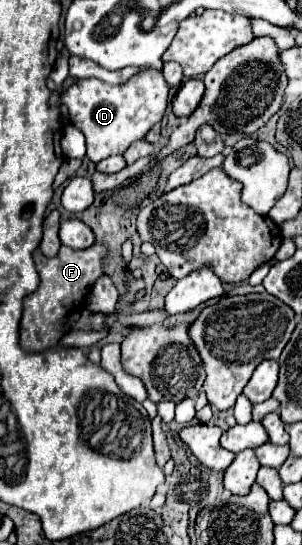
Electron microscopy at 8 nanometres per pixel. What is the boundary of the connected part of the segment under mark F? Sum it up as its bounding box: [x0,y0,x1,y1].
[18,244,106,352]

